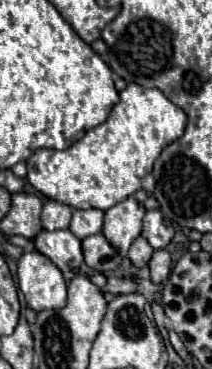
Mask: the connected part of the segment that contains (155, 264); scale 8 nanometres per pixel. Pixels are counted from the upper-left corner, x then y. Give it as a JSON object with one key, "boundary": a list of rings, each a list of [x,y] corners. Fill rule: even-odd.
{"boundary":[[[156,250],[148,266],[150,266],[150,278],[152,278],[152,282],[154,284],[162,284],[170,276],[172,258],[170,258],[170,254],[166,250]]]}

